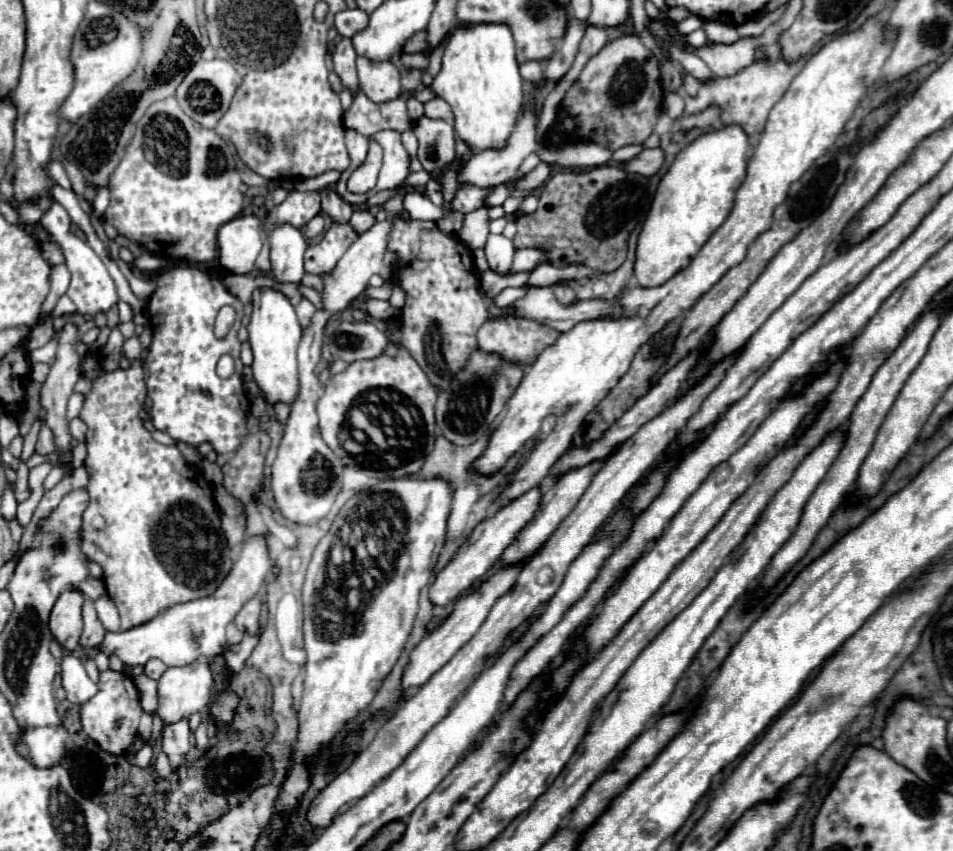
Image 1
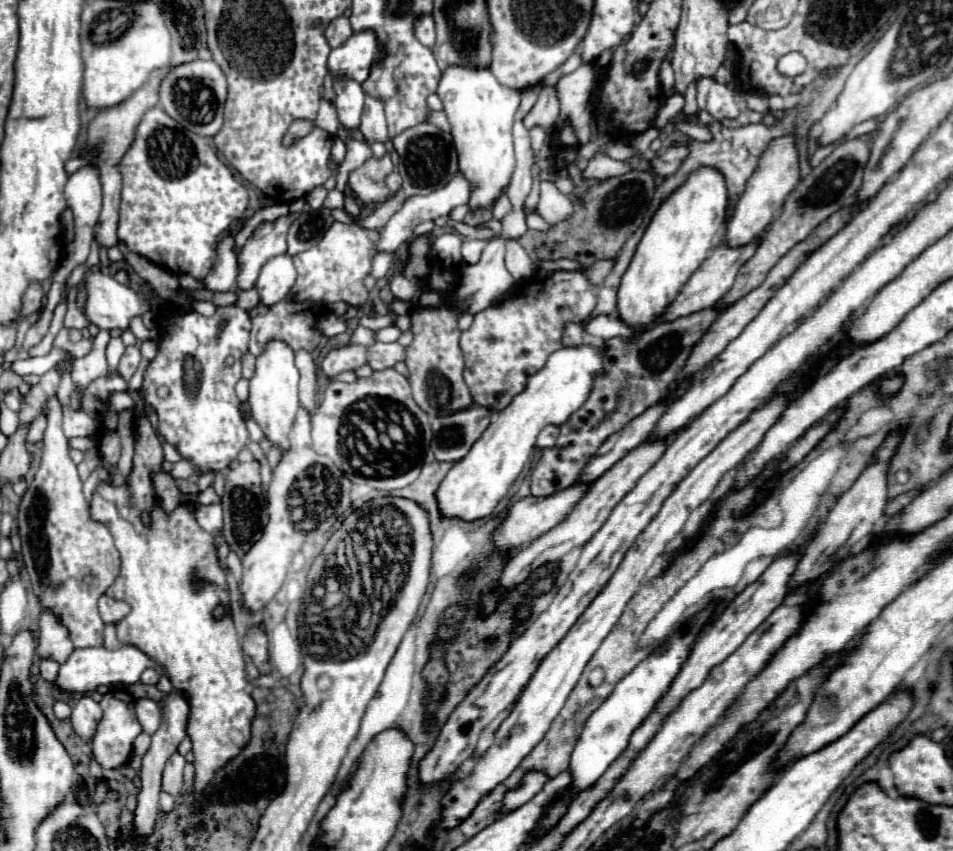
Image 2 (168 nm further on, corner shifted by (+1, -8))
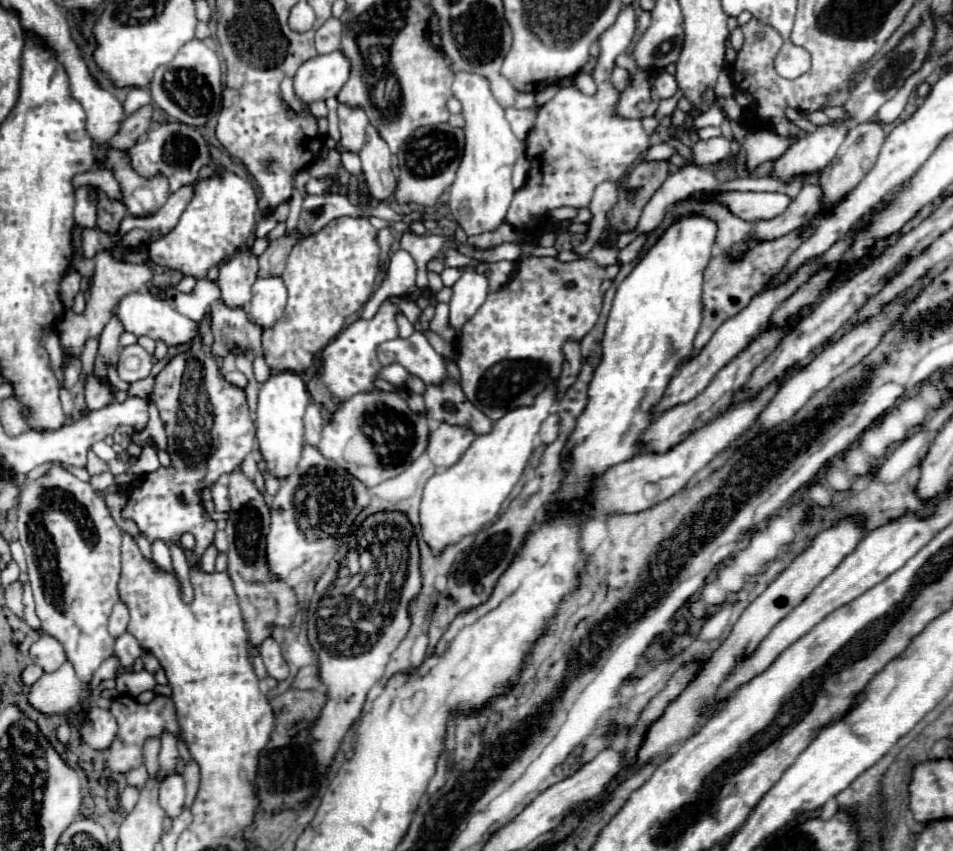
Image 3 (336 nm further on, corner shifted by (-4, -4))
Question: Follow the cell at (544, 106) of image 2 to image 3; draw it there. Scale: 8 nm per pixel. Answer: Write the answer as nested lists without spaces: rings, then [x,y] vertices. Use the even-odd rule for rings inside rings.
[[[538,107],[522,109],[522,111],[518,111],[518,109],[506,109],[504,113],[506,113],[506,119],[508,119],[508,123],[510,123],[514,135],[516,135],[518,139],[526,139],[528,131],[530,131],[532,125],[534,125],[534,119],[536,119],[536,113],[538,113]]]

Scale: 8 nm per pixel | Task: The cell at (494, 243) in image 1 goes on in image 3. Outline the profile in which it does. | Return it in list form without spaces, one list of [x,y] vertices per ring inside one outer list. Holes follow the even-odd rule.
[[[464,269],[454,283],[454,295],[450,301],[450,327],[460,333],[464,323],[480,309],[488,297],[488,277],[474,269]]]

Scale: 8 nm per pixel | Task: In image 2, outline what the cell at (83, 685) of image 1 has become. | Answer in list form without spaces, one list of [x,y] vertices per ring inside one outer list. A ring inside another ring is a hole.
[[[89,695],[77,697],[77,703],[75,703],[73,713],[71,713],[71,723],[73,723],[75,733],[83,739],[91,739],[99,719],[101,719],[99,703],[93,701]]]

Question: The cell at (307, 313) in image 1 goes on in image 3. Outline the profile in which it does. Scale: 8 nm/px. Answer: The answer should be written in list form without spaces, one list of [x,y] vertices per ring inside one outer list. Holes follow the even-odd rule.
[[[310,403],[308,409],[306,409],[306,417],[304,417],[304,429],[306,429],[304,441],[306,441],[306,445],[318,447],[322,427],[324,427],[324,421],[322,421],[322,415],[320,415],[320,405]]]

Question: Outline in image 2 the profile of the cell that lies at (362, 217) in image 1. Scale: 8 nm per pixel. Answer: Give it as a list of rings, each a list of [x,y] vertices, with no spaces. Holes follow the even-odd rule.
[[[419,123],[403,133],[399,133],[393,139],[395,149],[399,151],[399,173],[403,177],[403,185],[401,189],[389,197],[385,203],[381,203],[369,217],[365,219],[355,219],[355,223],[363,229],[371,229],[371,231],[379,231],[385,221],[389,221],[389,217],[401,209],[403,201],[413,197],[413,195],[427,195],[433,193],[437,189],[441,189],[443,185],[449,183],[449,177],[453,177],[453,173],[457,171],[457,151],[453,147],[453,139],[449,133],[443,133],[441,129],[437,129],[431,123]]]

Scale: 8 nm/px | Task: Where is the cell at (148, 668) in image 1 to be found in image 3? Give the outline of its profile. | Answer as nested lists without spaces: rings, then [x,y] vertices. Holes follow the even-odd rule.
[[[144,651],[144,653],[142,653],[142,661],[144,661],[144,669],[154,675],[154,679],[156,679],[158,685],[168,685],[166,675],[164,675],[164,669],[162,669],[162,665],[158,663],[158,659],[156,659],[152,653]]]

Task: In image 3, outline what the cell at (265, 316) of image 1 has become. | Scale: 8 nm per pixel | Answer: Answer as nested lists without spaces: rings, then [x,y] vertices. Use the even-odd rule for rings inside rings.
[[[278,373],[260,385],[258,409],[256,409],[256,421],[254,421],[256,437],[260,443],[260,453],[262,453],[262,459],[266,461],[268,473],[272,473],[278,479],[286,479],[290,473],[294,473],[302,457],[302,449],[304,449],[302,417],[308,403],[310,403],[310,395],[300,375]]]

